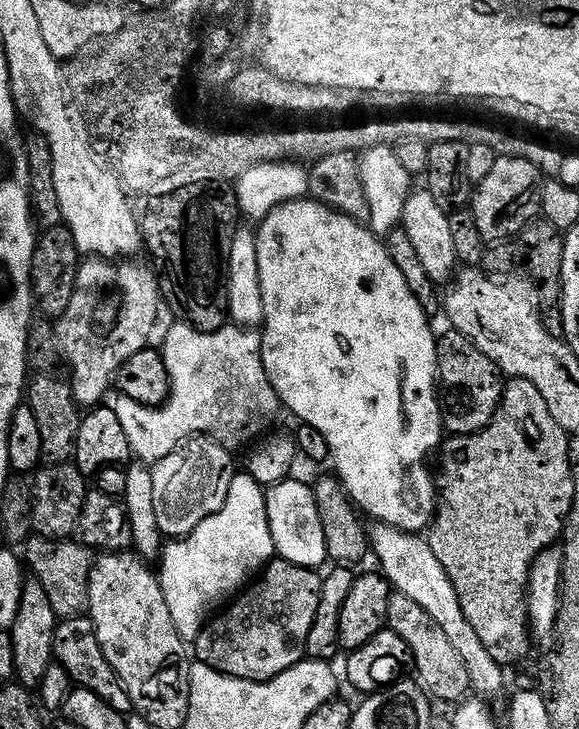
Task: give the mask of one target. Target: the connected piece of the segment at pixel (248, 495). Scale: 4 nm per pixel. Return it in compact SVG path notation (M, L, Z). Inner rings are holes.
M237 471L230 478L226 502L222 502L220 509L202 518L185 536L169 539L163 545L158 557L158 577L174 629L184 642L195 641L209 617L225 601L235 597L253 573L273 559L266 502L257 498L261 488L257 480L250 479L247 471ZM207 592L212 596L204 596Z

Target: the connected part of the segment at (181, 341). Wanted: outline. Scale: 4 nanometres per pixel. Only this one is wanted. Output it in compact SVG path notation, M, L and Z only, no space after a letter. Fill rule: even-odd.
M183 322L173 325L165 334L162 347L168 375L168 396L164 403L151 408L133 400L116 398L110 404L114 414L118 414L118 422L122 422L122 431L126 433L131 455L140 462L155 462L170 454L177 444L197 434L218 441L223 448L236 450L239 444L247 445L267 433L281 402L260 361L260 332L239 326L225 326L217 332L200 332Z

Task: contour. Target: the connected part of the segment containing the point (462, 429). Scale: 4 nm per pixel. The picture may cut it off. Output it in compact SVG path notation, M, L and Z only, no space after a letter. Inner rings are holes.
M455 330L447 331L436 336L440 422L445 433L466 436L486 427L496 413L502 391L502 373L482 350L478 350L478 346L474 346L474 342L470 342L470 338Z

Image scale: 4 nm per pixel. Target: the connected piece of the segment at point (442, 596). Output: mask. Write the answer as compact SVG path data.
M376 522L370 528L370 548L380 559L379 571L387 576L389 585L406 594L406 598L414 598L414 602L418 602L418 606L422 606L422 610L442 626L446 638L450 638L454 650L458 650L462 662L466 662L471 691L484 698L494 695L504 684L501 665L486 654L482 642L478 642L478 634L474 634L474 626L466 622L462 606L458 606L458 594L454 594L454 586L450 586L450 578L446 578L446 570L442 570L438 558L434 558L434 550L430 550L427 539L423 535L394 528L391 524Z

